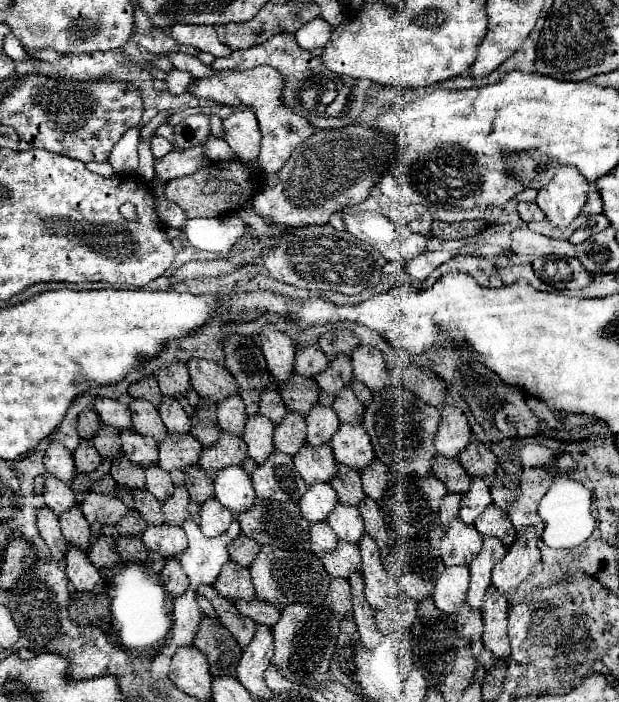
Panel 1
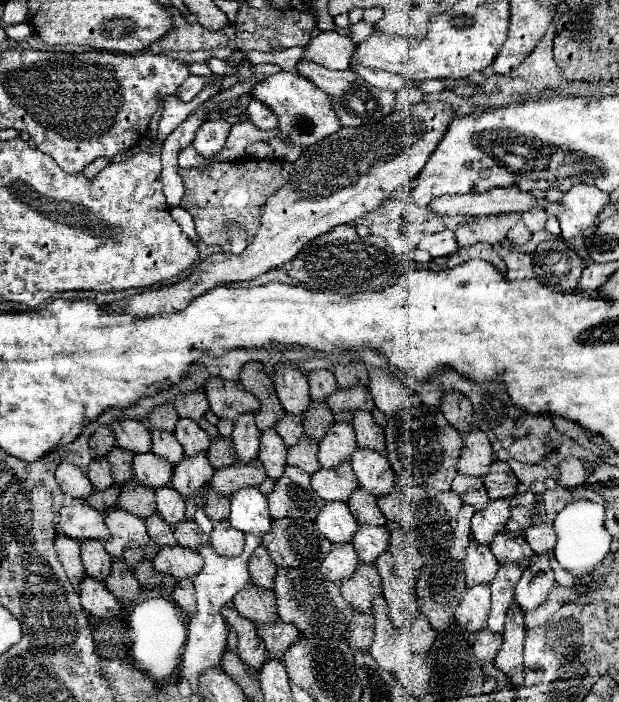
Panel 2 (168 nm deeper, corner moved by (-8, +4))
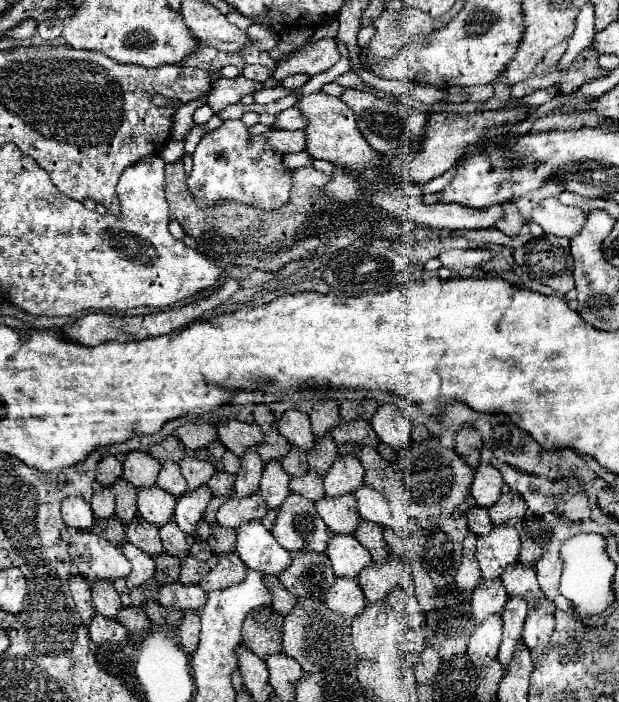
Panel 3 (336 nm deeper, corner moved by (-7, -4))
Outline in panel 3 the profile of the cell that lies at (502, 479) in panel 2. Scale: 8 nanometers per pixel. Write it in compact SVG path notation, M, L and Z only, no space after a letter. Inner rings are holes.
M514 490L502 492L500 500L494 506L490 506L490 510L488 510L494 526L498 526L498 524L516 526L524 520L524 512L526 512L526 502Z

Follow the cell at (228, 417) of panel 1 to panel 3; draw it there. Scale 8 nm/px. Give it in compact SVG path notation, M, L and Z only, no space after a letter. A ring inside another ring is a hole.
M250 448L246 452L246 456L242 458L240 472L236 474L236 486L234 486L236 496L250 496L250 494L258 492L262 468L264 468L264 462L260 460L258 452L254 448Z

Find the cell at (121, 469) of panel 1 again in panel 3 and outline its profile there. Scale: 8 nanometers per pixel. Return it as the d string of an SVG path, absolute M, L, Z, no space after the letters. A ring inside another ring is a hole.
M134 518L130 524L126 524L126 538L130 544L134 544L138 550L146 552L152 558L164 552L162 540L158 536L158 528L144 522L142 518Z

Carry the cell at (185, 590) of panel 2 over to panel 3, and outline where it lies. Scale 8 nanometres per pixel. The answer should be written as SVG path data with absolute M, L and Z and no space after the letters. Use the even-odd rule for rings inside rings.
M186 612L184 620L178 628L180 646L186 654L192 654L198 648L198 634L200 634L200 618L198 612Z

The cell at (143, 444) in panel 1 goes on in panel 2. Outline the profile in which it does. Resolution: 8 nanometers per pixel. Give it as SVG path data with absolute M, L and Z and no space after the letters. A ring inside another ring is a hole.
M153 452L135 454L133 458L133 474L135 478L151 488L167 486L171 482L171 470L173 464L167 464L161 456L153 456Z

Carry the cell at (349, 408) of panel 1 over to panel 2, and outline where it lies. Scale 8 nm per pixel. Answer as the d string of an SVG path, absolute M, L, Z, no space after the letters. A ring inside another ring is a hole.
M355 410L353 412L353 428L357 434L357 444L363 448L373 448L377 452L385 452L385 436L383 428L375 422L371 412Z

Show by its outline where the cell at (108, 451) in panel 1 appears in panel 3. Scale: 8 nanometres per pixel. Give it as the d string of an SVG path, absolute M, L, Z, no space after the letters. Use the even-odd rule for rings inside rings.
M120 478L114 486L112 492L116 496L116 518L124 524L128 524L136 516L136 490L130 482Z

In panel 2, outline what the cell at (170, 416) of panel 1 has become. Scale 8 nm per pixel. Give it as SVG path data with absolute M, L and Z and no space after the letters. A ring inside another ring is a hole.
M179 418L175 426L175 436L183 446L183 452L187 456L193 456L197 452L203 452L209 448L209 434L191 418Z

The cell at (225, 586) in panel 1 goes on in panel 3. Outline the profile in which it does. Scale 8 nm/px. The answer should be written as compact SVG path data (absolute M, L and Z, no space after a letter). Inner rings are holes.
M272 606L250 612L242 624L242 644L262 660L266 660L266 656L280 654L282 620L284 618Z

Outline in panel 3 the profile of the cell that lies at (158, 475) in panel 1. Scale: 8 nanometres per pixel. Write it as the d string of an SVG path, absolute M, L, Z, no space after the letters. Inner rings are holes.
M168 522L160 528L160 538L164 544L164 552L170 556L176 556L180 560L184 560L190 554L190 546L186 542L186 536L180 532L178 524Z

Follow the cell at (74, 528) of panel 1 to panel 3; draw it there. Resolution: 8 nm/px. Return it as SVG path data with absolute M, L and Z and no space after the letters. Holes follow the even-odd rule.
M98 580L92 584L92 598L94 598L94 608L98 614L116 620L118 612L122 610L122 602L118 592L114 590L114 584L108 580Z

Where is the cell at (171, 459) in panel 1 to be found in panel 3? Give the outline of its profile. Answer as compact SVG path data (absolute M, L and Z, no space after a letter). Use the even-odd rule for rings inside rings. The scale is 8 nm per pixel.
M202 486L198 490L190 490L182 498L178 498L174 522L178 524L178 528L182 528L182 532L186 532L186 538L198 536L196 528L198 528L198 522L204 518L210 498L212 498L212 492L208 486Z

